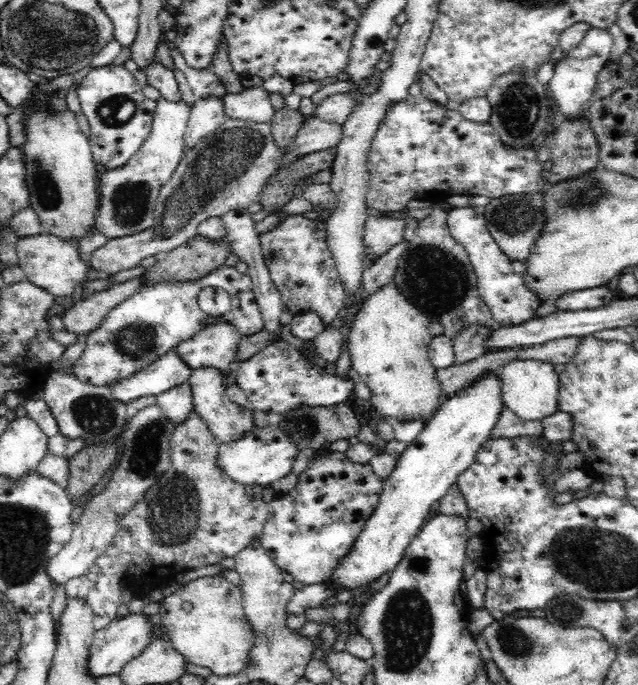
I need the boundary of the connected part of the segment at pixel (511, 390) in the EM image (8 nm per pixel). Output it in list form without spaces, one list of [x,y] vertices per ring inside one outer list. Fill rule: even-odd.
[[[517,359],[500,368],[502,401],[522,420],[542,420],[558,410],[559,375],[550,362]]]

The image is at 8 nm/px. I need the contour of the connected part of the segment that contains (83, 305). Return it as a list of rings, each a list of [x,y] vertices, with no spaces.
[[[143,275],[122,283],[114,283],[106,290],[86,296],[81,301],[74,303],[62,317],[57,319],[56,326],[68,332],[75,332],[77,335],[87,335],[100,326],[104,317],[114,306],[118,306],[122,300],[136,294],[136,290],[142,284],[144,284]]]

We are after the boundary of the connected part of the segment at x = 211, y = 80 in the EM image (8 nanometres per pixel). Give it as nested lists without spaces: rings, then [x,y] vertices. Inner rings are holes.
[[[173,44],[170,45],[170,52],[170,56],[174,59],[175,67],[185,74],[196,100],[204,100],[208,96],[223,98],[226,92],[223,86],[219,84],[218,75],[214,71],[209,69],[196,70],[187,65],[183,54]]]

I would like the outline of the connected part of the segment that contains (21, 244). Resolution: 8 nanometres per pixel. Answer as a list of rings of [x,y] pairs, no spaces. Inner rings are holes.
[[[46,234],[20,237],[16,244],[18,265],[24,271],[25,280],[29,280],[32,284],[47,290],[55,297],[63,296],[68,299],[78,282],[88,280],[86,277],[86,272],[89,270],[88,266],[80,259],[77,248],[78,246],[71,244],[68,240],[61,240]]]

